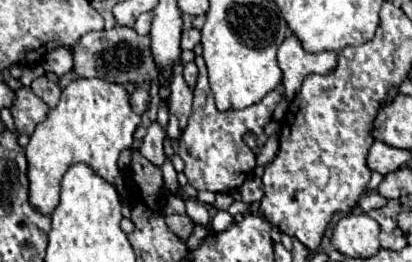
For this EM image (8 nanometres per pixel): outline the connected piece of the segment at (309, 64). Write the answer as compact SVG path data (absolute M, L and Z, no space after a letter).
M288 36L280 50L278 50L278 64L284 72L284 88L286 88L286 98L292 100L296 92L300 90L302 80L308 74L328 74L336 68L338 64L338 54L336 52L306 52L302 48L302 42L296 36Z

